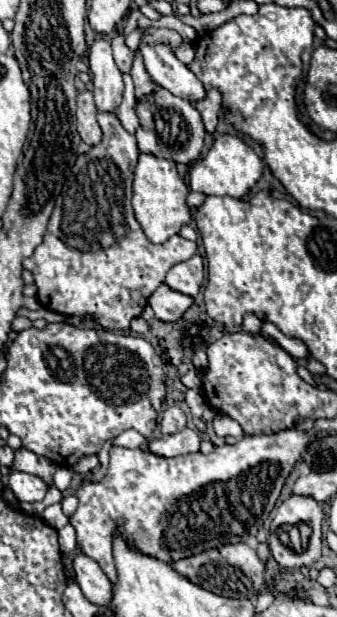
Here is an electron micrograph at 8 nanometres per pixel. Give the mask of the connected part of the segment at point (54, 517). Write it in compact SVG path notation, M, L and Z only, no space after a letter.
M57 503L57 505L51 505L49 509L45 509L43 517L45 517L45 519L49 519L49 525L51 525L51 527L55 527L55 529L63 529L63 527L69 523L69 517L65 517L65 515L63 515L63 511L61 511L61 505L59 505L59 503Z

